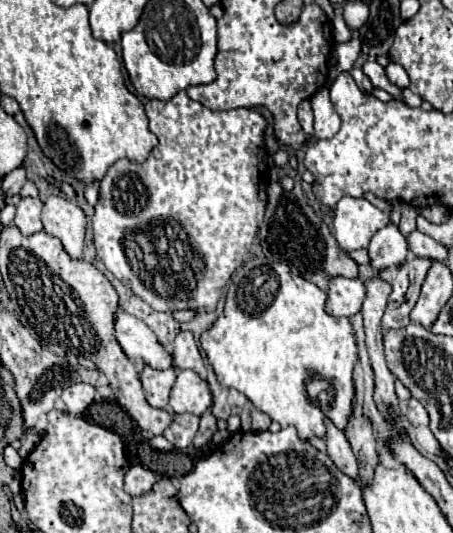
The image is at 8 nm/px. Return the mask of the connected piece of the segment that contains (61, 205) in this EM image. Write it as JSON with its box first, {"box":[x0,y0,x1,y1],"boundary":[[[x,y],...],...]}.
{"box":[43,196,85,260],"boundary":[[[61,196],[47,198],[43,208],[43,228],[47,234],[61,240],[71,260],[79,260],[83,254],[85,224],[85,214],[77,204]]]}

